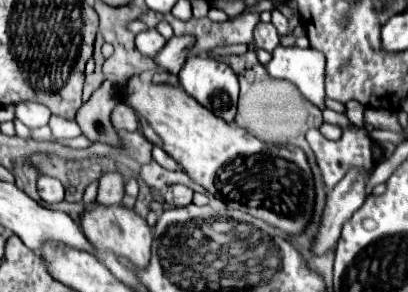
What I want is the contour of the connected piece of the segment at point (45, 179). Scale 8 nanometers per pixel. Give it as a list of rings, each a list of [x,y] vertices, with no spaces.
[[[42,175],[38,179],[38,193],[46,203],[60,203],[64,199],[64,185],[56,177]]]

